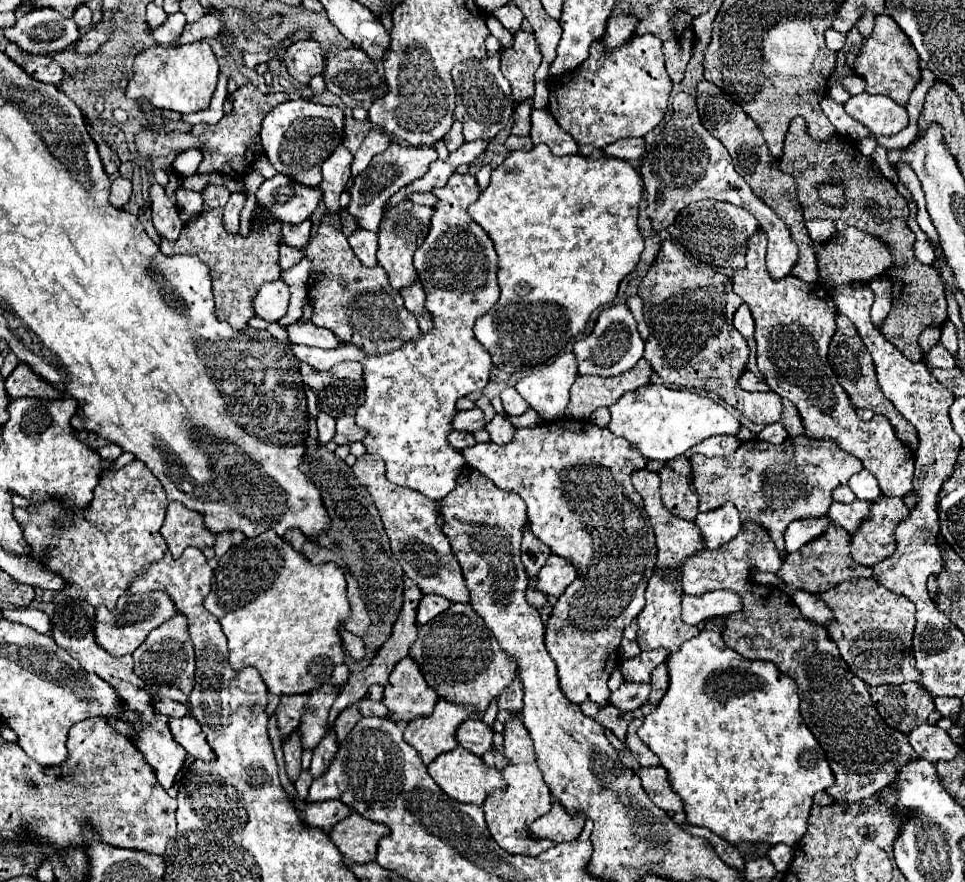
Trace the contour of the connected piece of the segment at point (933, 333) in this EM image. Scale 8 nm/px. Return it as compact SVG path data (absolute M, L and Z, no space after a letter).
M927 327L921 337L919 337L919 343L923 347L923 355L927 355L927 351L939 343L939 329L937 327Z

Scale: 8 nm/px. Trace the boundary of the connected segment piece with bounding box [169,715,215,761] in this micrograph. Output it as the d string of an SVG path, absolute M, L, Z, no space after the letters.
M185 715L181 719L169 719L169 729L171 729L175 741L181 747L185 747L185 751L189 755L193 755L195 759L203 759L203 761L213 761L215 759L215 753L207 745L205 735L201 731L201 725L197 723L195 717Z

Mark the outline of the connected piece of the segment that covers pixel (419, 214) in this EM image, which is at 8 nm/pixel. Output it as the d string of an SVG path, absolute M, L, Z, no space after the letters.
M405 201L405 203L397 203L395 207L391 207L391 211L387 211L383 215L381 225L379 225L379 233L377 233L379 235L377 261L387 271L387 277L389 277L389 283L393 289L403 289L417 279L417 271L413 267L413 253L427 237L431 213L433 213L431 207Z

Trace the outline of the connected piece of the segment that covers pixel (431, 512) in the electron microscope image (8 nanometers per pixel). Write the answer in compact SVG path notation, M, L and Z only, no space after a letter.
M365 453L355 461L351 471L377 503L377 511L389 537L391 551L403 567L403 573L419 585L421 593L435 593L449 599L451 603L469 603L469 591L465 587L461 567L455 561L449 541L437 523L437 503L433 499L427 499L419 491L395 487L391 481L387 481L385 463L379 455Z

